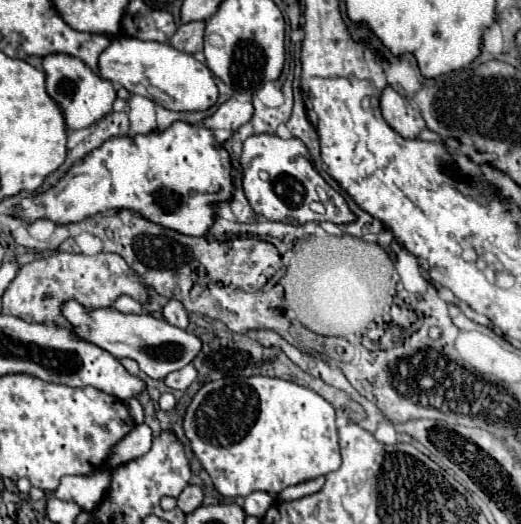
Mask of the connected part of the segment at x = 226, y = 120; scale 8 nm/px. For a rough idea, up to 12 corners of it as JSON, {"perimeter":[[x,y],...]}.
{"perimeter":[[237,97],[205,119],[209,129],[237,131],[253,117],[253,103]]}

